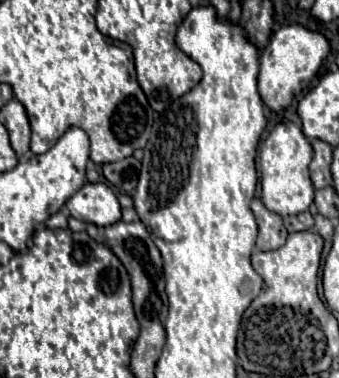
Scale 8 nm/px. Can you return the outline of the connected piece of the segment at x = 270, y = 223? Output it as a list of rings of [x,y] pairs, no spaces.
[[[254,199],[252,205],[250,205],[252,213],[256,215],[256,221],[258,221],[258,241],[256,241],[256,247],[260,251],[274,251],[274,249],[280,249],[286,241],[286,227],[282,223],[282,217],[278,213],[272,213],[264,207],[264,203],[260,199]]]

